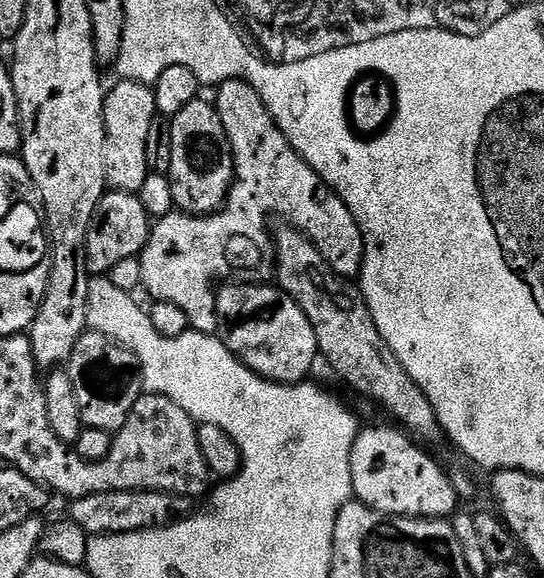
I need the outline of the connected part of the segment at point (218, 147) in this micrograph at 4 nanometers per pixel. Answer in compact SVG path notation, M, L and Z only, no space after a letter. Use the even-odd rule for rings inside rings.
M198 100L187 104L183 112L171 119L171 196L174 207L182 214L214 214L225 204L225 197L233 186L233 153L216 105Z

